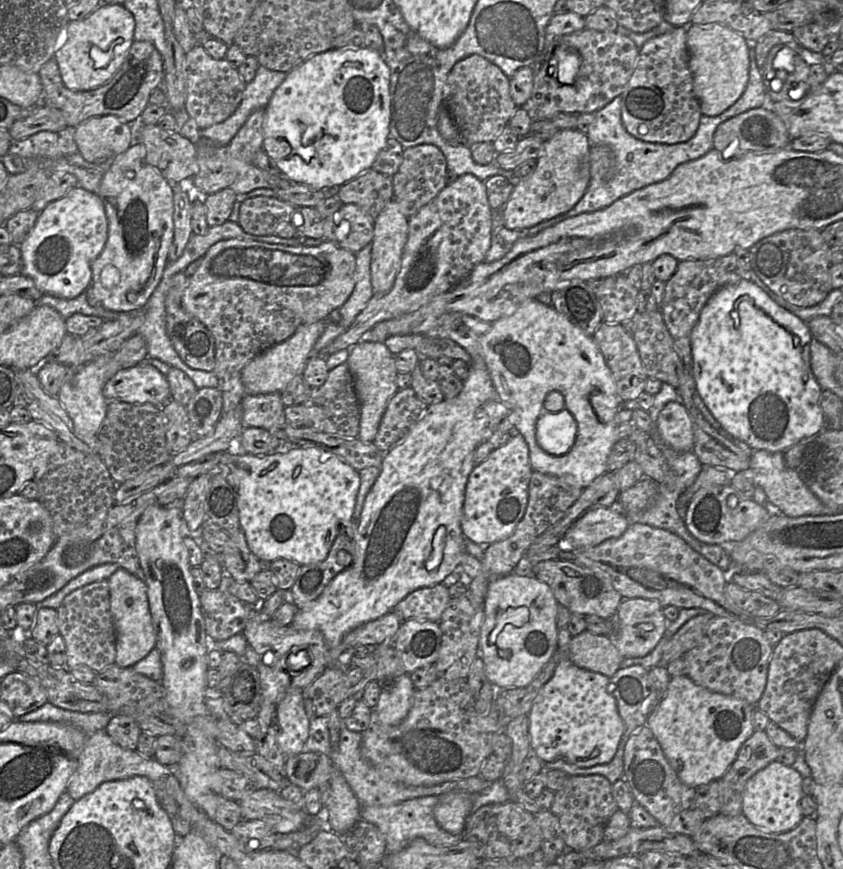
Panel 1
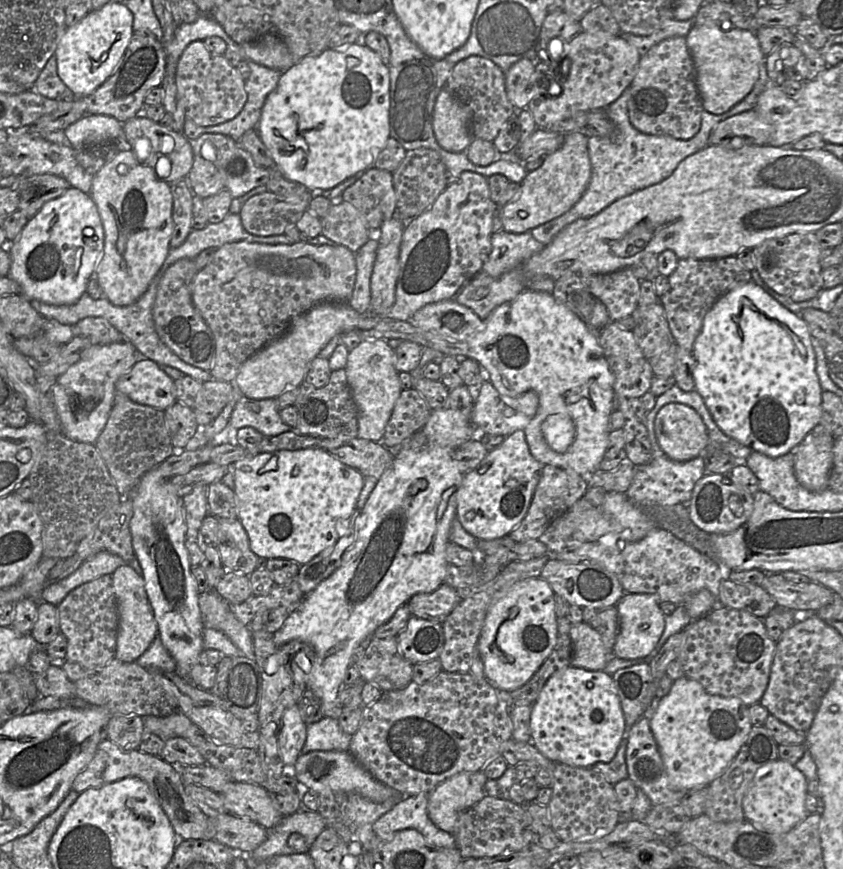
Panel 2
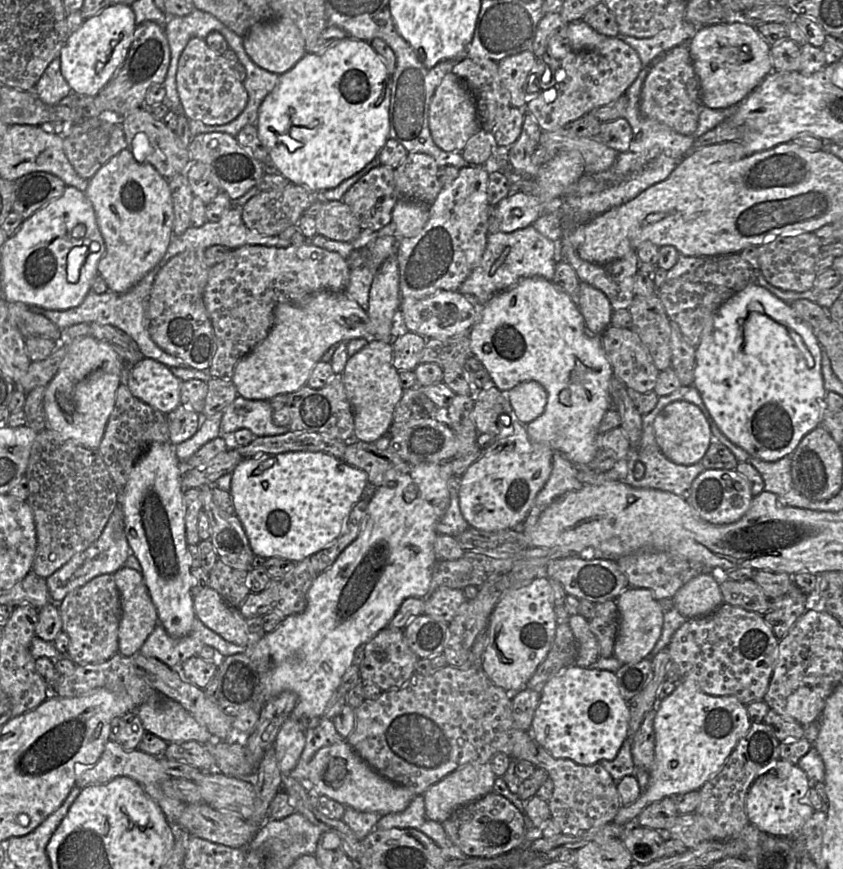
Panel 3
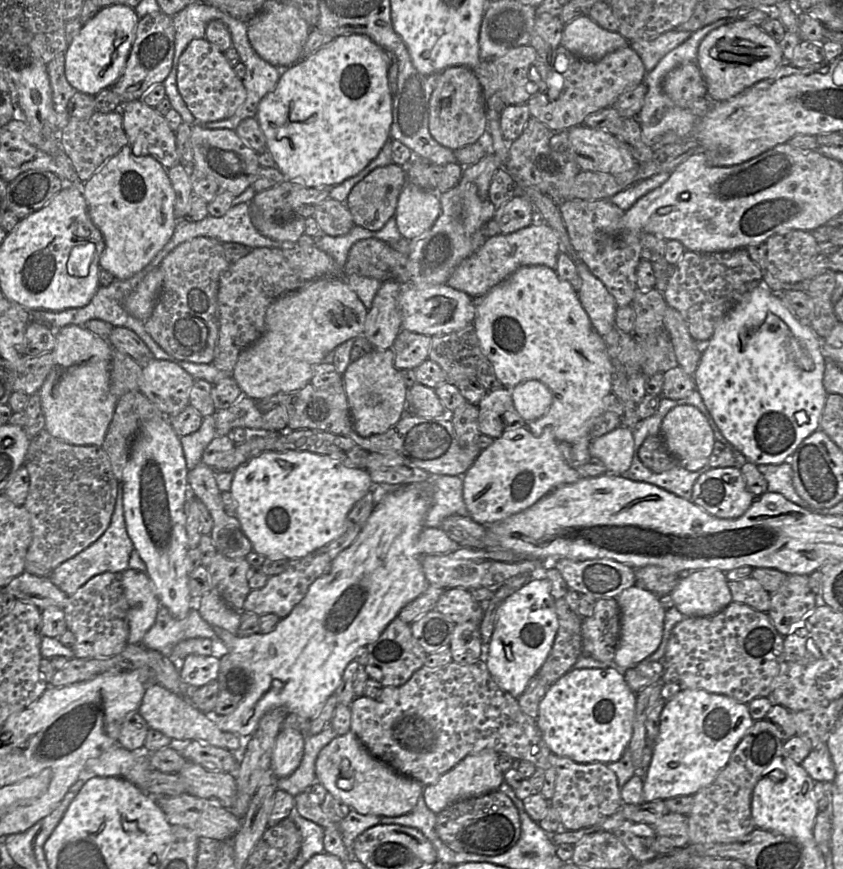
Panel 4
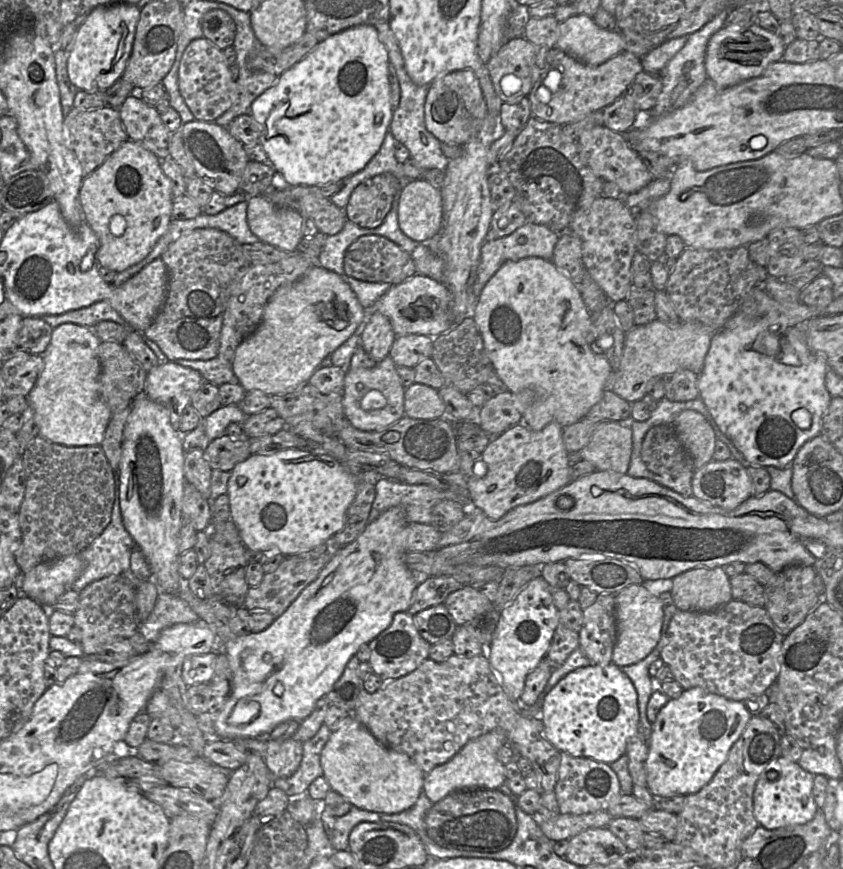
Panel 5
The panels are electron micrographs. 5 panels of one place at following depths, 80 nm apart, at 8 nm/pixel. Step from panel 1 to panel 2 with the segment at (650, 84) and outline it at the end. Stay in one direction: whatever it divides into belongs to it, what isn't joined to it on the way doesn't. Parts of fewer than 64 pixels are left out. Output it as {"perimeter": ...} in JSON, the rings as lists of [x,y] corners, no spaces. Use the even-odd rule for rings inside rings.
{"perimeter":[[[671,37],[651,47],[641,56],[629,88],[628,116],[639,132],[688,140],[700,130],[703,107],[686,37]]]}

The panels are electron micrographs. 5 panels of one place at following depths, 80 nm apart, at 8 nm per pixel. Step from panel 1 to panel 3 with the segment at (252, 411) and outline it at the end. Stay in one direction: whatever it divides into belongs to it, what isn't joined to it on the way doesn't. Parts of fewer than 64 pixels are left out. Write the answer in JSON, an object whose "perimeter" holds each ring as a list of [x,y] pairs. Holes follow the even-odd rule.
{"perimeter":[[[238,395],[223,410],[221,436],[230,437],[241,428],[251,430],[256,436],[278,435],[290,431],[289,426],[278,426],[273,422],[273,411],[268,400],[250,400]]]}

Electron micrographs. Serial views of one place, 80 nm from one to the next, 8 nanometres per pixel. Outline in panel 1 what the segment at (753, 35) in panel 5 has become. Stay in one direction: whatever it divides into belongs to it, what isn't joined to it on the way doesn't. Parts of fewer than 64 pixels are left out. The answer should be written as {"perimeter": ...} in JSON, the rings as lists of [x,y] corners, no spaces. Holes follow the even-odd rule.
{"perimeter":[[[719,23],[687,26],[689,67],[701,113],[718,116],[743,94],[749,80],[749,43],[738,32]]]}

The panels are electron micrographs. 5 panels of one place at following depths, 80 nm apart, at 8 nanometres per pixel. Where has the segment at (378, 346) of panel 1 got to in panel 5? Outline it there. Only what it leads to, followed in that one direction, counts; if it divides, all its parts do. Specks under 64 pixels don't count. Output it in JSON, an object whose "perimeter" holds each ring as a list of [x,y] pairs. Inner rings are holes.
{"perimeter":[[[390,355],[371,368],[350,368],[345,375],[343,389],[346,417],[360,430],[383,430],[405,416],[405,389],[397,372],[397,366]]]}

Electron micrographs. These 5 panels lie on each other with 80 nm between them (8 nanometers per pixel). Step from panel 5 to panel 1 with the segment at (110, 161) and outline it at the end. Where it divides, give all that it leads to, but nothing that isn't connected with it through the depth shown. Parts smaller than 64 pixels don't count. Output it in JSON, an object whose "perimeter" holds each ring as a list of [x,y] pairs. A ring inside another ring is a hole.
{"perimeter":[[[142,143],[117,155],[106,167],[98,196],[102,199],[108,219],[106,245],[92,265],[92,288],[101,306],[114,312],[141,309],[159,285],[168,264],[169,250],[174,238],[174,192],[172,184],[146,161]]]}

